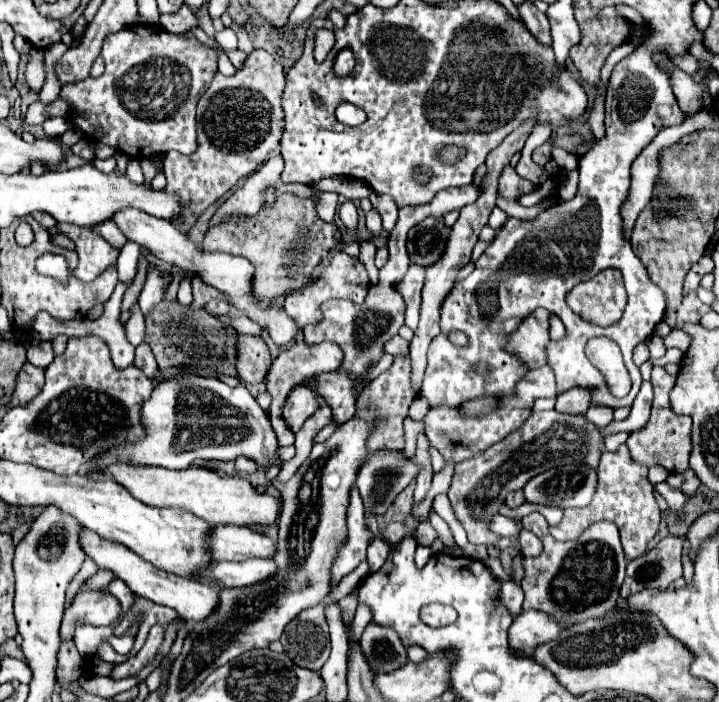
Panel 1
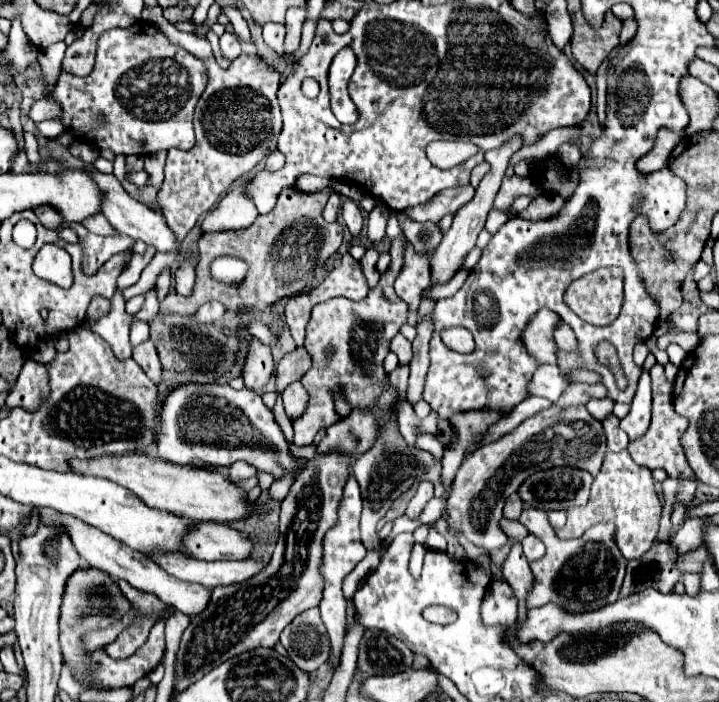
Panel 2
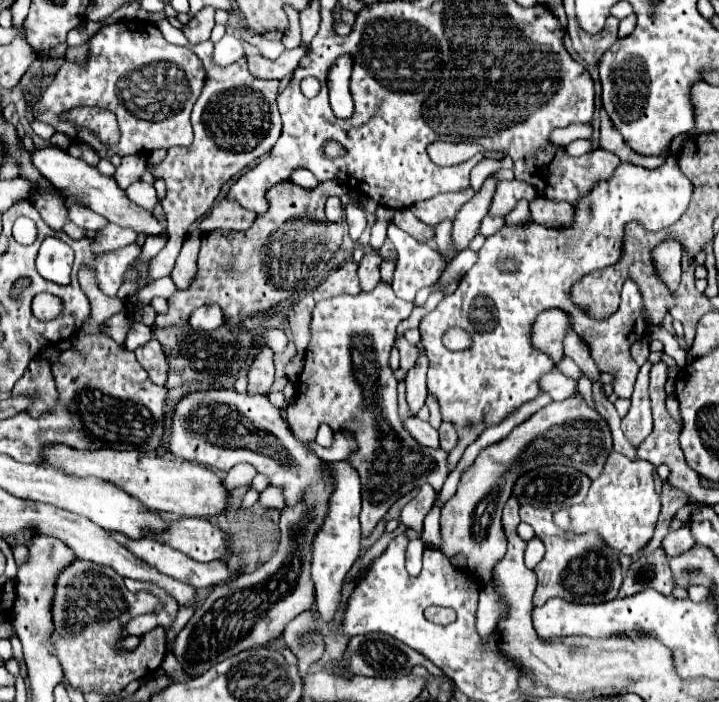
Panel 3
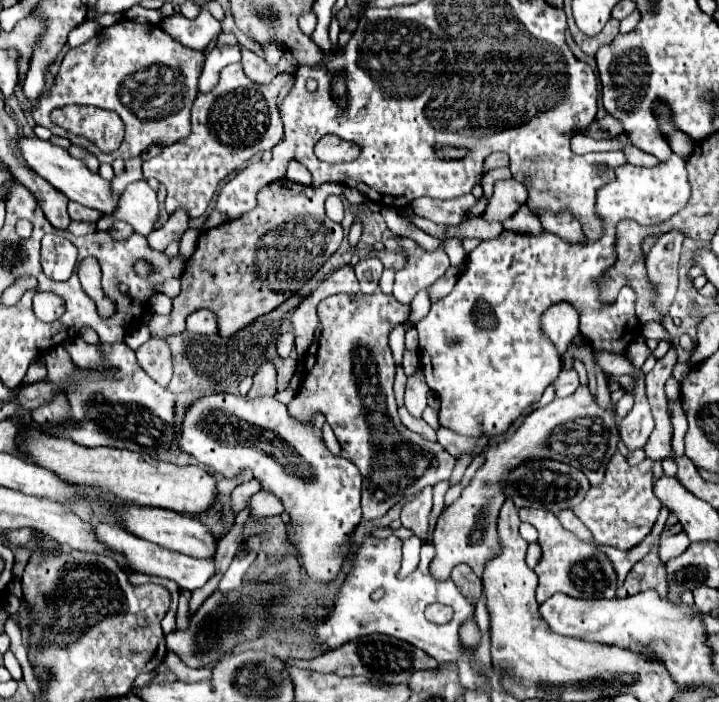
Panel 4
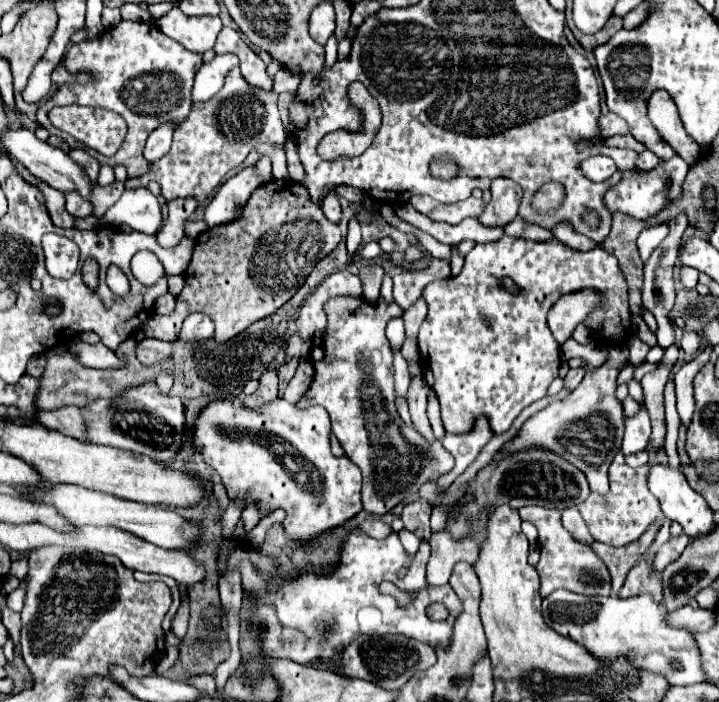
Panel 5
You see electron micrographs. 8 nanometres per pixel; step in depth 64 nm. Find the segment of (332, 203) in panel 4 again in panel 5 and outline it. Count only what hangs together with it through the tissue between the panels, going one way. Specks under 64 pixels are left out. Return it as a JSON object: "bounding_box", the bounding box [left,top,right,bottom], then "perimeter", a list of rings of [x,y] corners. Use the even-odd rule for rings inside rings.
{"bounding_box":[322,192,342,222],"perimeter":[[[330,192],[326,196],[326,200],[322,204],[322,210],[324,210],[324,214],[326,214],[326,218],[330,222],[340,222],[340,218],[342,218],[342,206],[340,206],[340,200],[338,200],[338,196],[334,192]]]}

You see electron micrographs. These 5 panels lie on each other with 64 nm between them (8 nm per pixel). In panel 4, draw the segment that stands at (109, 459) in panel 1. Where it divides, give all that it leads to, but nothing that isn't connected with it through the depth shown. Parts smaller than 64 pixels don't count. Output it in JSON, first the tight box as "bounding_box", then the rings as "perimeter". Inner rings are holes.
{"bounding_box":[178,394,362,586],"perimeter":[[[212,394],[188,406],[186,416],[182,420],[182,428],[180,428],[178,448],[190,454],[192,458],[196,458],[202,466],[208,466],[222,476],[236,478],[240,470],[250,468],[254,472],[254,478],[260,480],[262,490],[276,494],[278,500],[284,504],[286,512],[292,516],[292,524],[288,526],[292,528],[290,538],[300,550],[308,576],[314,582],[328,586],[330,582],[336,580],[344,562],[352,554],[350,550],[352,534],[356,526],[360,524],[360,516],[362,516],[362,510],[360,510],[362,478],[360,478],[360,470],[350,460],[336,458],[324,446],[324,442],[320,440],[322,424],[324,424],[324,416],[320,414],[314,416],[312,424],[296,422],[294,418],[288,416],[286,406],[274,400],[272,396],[250,400],[250,398],[234,396],[234,394]]]}

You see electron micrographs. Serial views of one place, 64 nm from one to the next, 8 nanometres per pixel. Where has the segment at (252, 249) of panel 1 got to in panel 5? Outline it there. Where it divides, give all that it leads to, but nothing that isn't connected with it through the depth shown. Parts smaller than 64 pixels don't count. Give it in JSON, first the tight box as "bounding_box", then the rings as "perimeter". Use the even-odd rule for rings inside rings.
{"bounding_box":[142,180,342,342],"perimeter":[[[270,180],[264,186],[256,188],[246,204],[248,208],[244,208],[242,216],[236,222],[208,228],[196,238],[194,254],[184,274],[186,284],[184,284],[184,290],[176,296],[174,312],[168,316],[152,314],[142,328],[146,336],[173,342],[187,316],[192,312],[204,312],[216,324],[216,342],[228,342],[236,334],[244,332],[256,320],[274,314],[306,282],[312,268],[340,244],[340,238],[342,238],[340,228],[332,224],[322,214],[322,208],[320,208],[324,196],[334,188],[336,186],[328,186],[320,200],[312,200],[308,196],[308,190],[294,180]]]}

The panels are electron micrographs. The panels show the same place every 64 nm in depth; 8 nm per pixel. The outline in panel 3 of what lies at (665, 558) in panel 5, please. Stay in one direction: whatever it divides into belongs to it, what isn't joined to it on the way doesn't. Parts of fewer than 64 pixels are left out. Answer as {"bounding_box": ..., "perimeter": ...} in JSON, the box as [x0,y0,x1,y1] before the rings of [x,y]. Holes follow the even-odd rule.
{"bounding_box":[662,526,696,558],"perimeter":[[[682,526],[682,528],[676,530],[676,532],[670,532],[670,534],[664,538],[664,542],[662,542],[668,558],[678,556],[678,554],[684,554],[684,552],[690,550],[694,544],[696,544],[696,542],[692,540],[692,532],[690,532],[688,526]]]}

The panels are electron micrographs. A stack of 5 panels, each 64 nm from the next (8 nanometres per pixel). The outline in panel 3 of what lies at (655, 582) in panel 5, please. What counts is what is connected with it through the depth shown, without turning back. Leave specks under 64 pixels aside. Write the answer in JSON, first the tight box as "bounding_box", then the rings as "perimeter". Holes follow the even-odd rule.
{"bounding_box":[620,548,672,596],"perimeter":[[[664,548],[642,554],[638,560],[634,560],[622,582],[620,596],[632,596],[644,588],[654,588],[664,596],[672,594],[672,572],[668,568],[668,556]]]}

